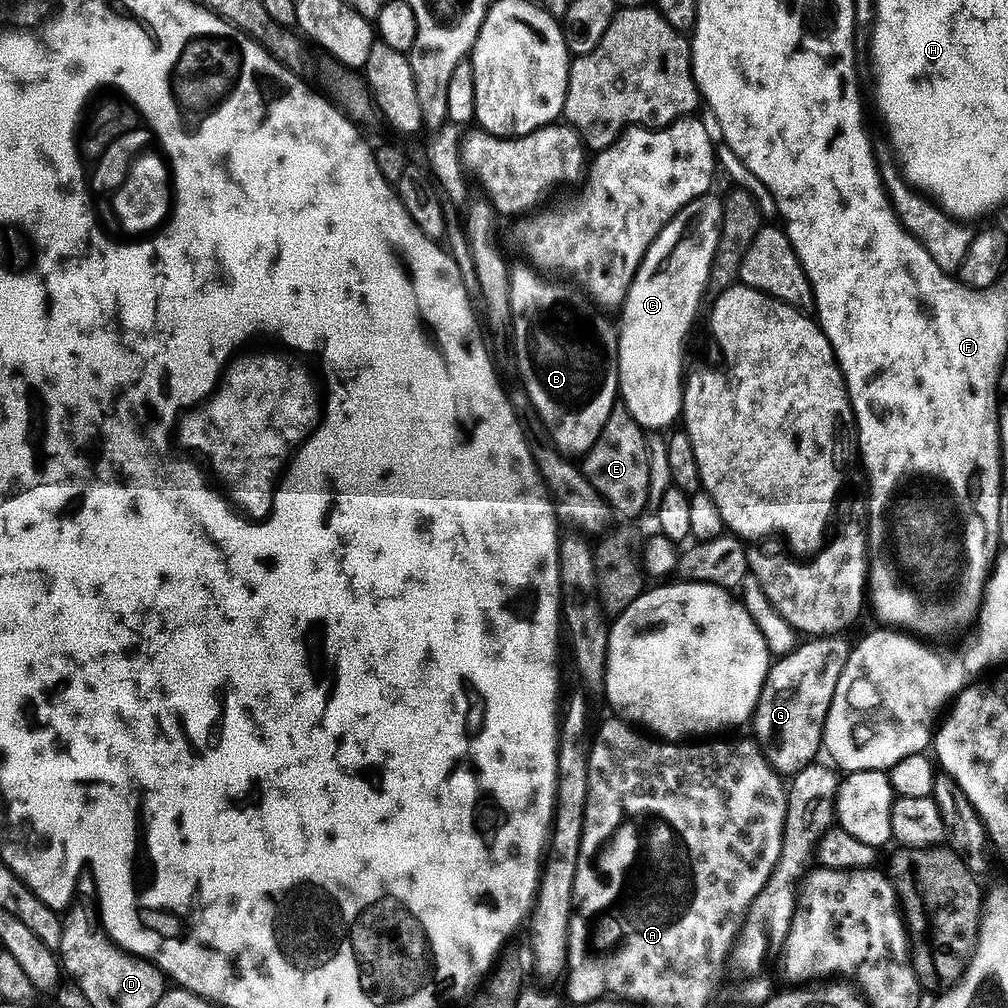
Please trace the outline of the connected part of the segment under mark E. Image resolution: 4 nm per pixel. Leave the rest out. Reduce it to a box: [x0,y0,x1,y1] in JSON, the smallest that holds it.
[578,406,652,516]

